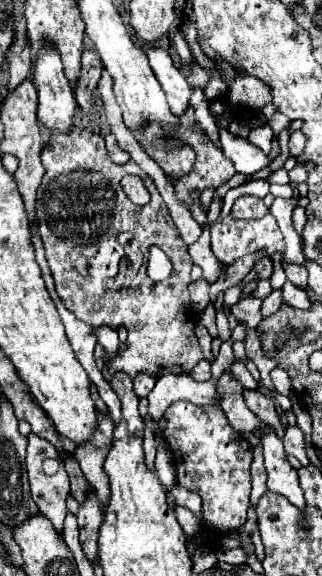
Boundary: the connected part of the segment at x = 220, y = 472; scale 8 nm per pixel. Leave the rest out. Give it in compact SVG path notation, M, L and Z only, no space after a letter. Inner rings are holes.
M177 400L165 410L163 418L163 434L175 460L177 484L197 492L203 498L203 526L209 530L213 526L217 532L231 532L243 526L247 520L247 508L251 504L251 444L243 434L229 426L225 412L219 406L201 408L191 402Z

